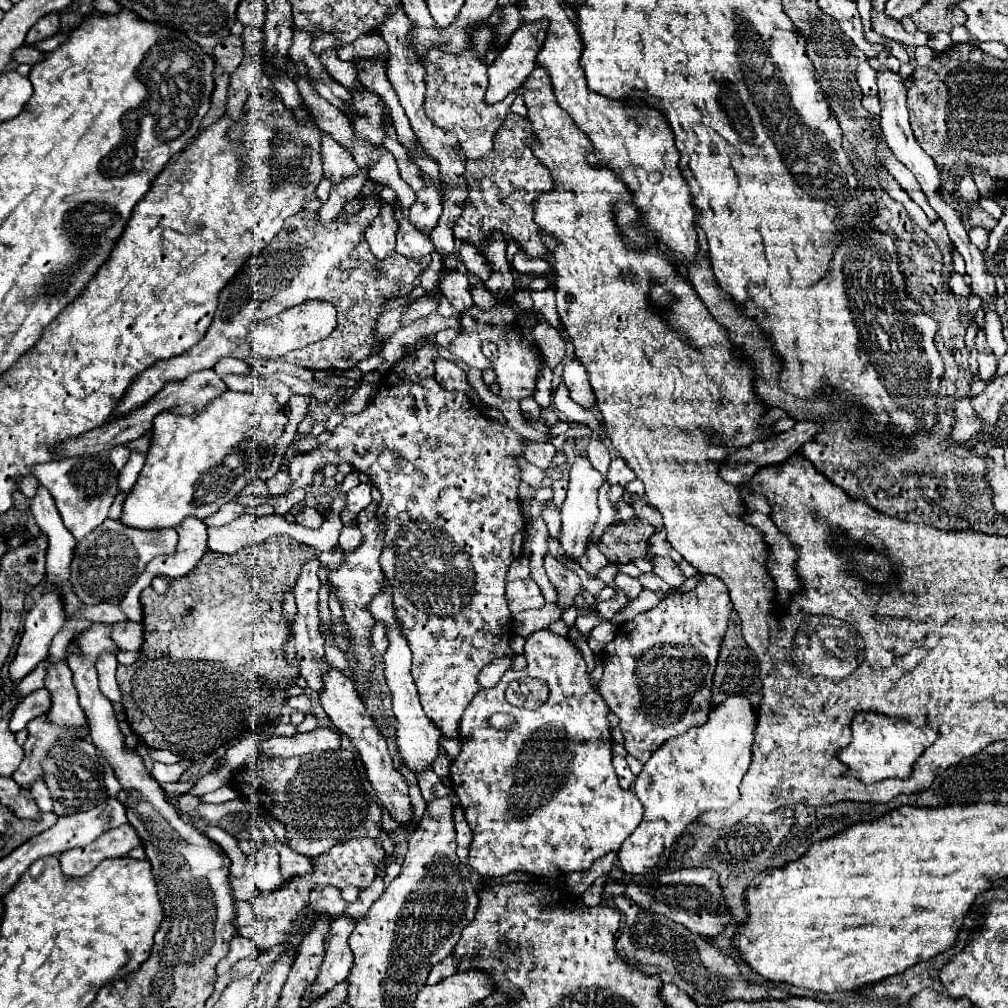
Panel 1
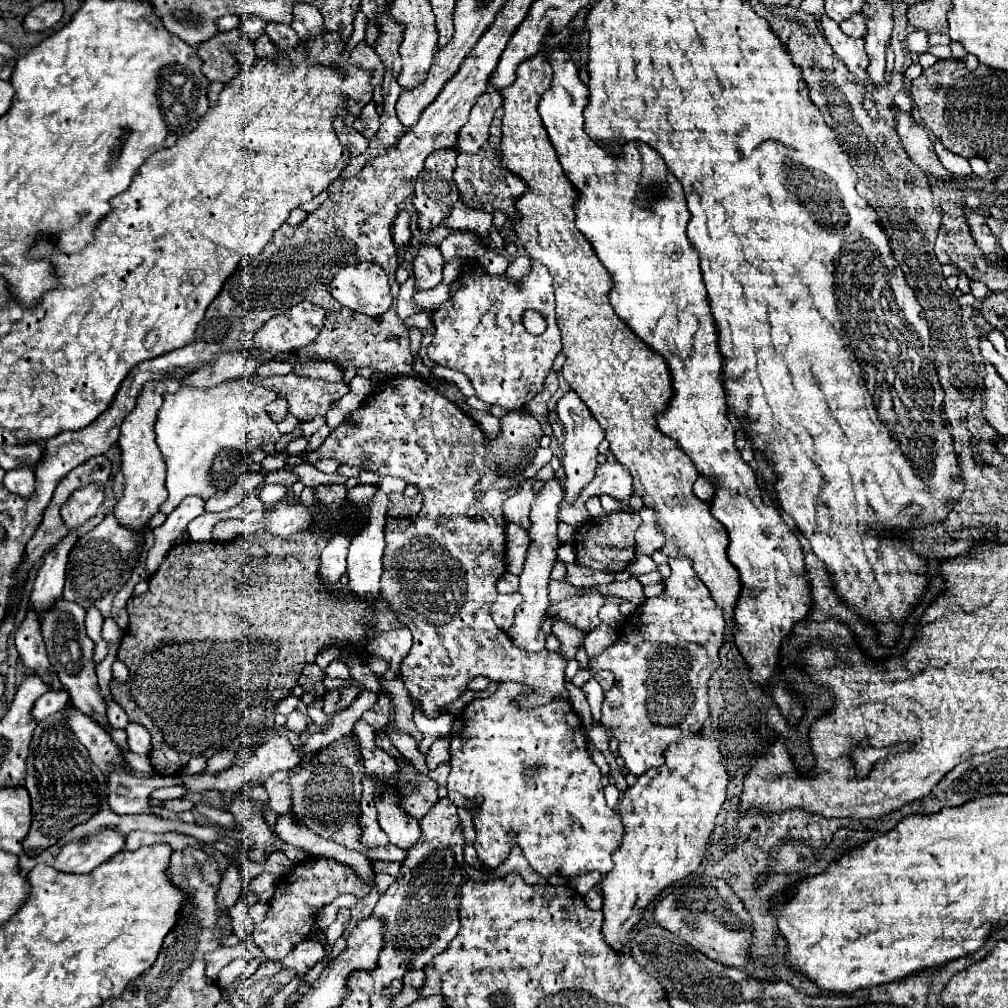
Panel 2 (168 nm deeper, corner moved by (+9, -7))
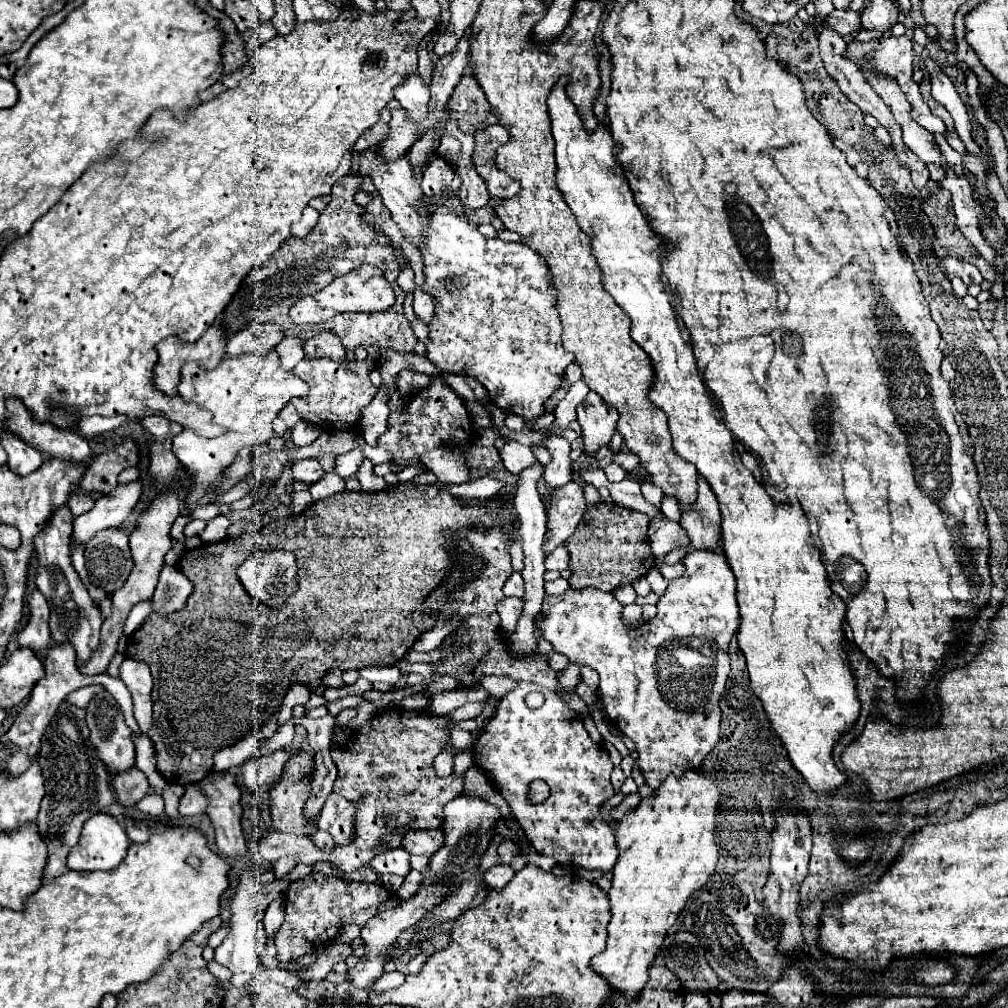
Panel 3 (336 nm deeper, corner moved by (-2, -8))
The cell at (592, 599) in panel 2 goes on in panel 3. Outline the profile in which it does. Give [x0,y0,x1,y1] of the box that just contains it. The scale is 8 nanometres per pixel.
[542,551,740,789]

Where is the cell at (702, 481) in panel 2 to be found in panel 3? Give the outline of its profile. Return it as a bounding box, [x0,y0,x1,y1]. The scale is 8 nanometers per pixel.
[682,477,720,549]

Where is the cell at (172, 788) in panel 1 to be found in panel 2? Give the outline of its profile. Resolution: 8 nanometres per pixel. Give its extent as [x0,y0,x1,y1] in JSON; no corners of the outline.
[217,868,243,912]

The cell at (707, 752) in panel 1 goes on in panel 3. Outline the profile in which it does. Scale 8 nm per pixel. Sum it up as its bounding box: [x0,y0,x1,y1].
[592,769,722,997]

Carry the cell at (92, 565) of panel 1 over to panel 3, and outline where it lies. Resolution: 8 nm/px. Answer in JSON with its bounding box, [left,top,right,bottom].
[84,529,134,595]

